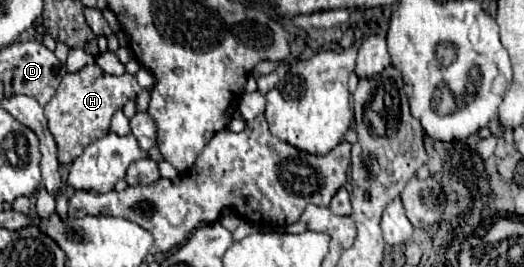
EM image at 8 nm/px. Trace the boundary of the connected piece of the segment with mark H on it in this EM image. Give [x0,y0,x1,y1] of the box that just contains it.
[43,63,139,163]

